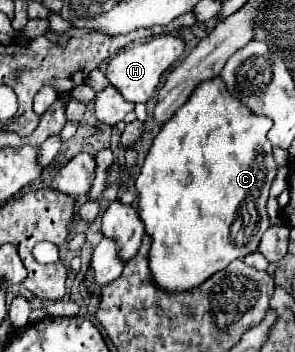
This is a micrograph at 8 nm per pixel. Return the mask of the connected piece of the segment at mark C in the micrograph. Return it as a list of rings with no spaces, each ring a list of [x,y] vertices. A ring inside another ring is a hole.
[[[222,78],[200,82],[188,102],[170,118],[154,138],[146,162],[136,178],[138,214],[152,236],[150,270],[164,290],[188,290],[202,284],[210,274],[224,270],[232,260],[244,258],[258,248],[262,234],[268,230],[266,200],[278,164],[272,154],[268,130],[270,118],[254,116],[248,106],[234,98]]]

